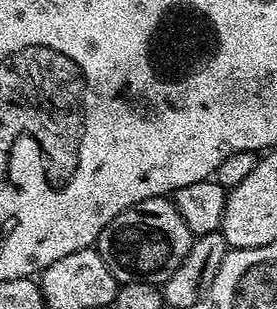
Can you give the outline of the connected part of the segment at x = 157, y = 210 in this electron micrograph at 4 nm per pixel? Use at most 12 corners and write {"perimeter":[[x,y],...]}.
{"perimeter":[[143,198],[94,249],[117,283],[160,286],[194,235],[171,200]]}

